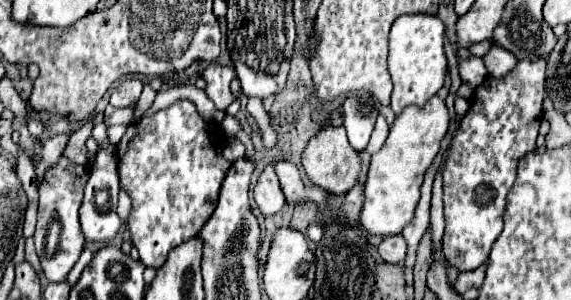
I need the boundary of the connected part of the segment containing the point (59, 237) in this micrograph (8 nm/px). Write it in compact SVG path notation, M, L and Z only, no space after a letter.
M65 155L59 157L59 161L47 171L45 181L39 185L39 221L37 231L33 235L35 249L41 259L43 273L49 281L65 281L67 273L77 263L85 239L79 227L79 207L83 199L83 187L89 177L87 165L73 165Z

